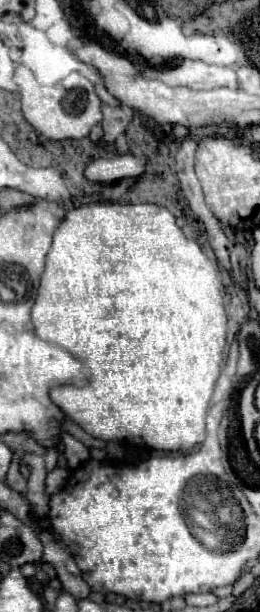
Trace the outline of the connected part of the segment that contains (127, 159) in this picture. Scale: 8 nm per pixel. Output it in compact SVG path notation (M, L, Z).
M121 154L117 158L99 158L85 168L85 178L101 184L113 184L129 176L137 180L145 172L145 164L133 154Z

